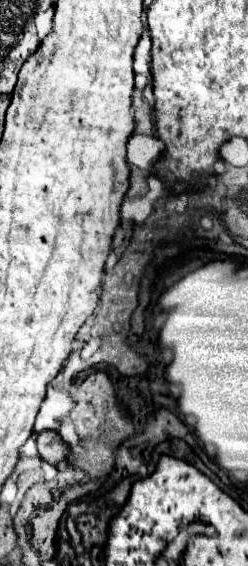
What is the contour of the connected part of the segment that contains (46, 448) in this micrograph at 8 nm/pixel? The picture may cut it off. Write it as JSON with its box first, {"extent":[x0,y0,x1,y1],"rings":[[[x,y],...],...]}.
{"extent":[36,430,68,464],"rings":[[[46,430],[46,432],[40,432],[38,438],[36,438],[36,444],[38,444],[38,452],[42,456],[42,460],[50,462],[50,464],[58,464],[60,460],[66,460],[68,458],[68,452],[66,448],[62,446],[62,440],[58,438],[58,434],[54,430]]]}

